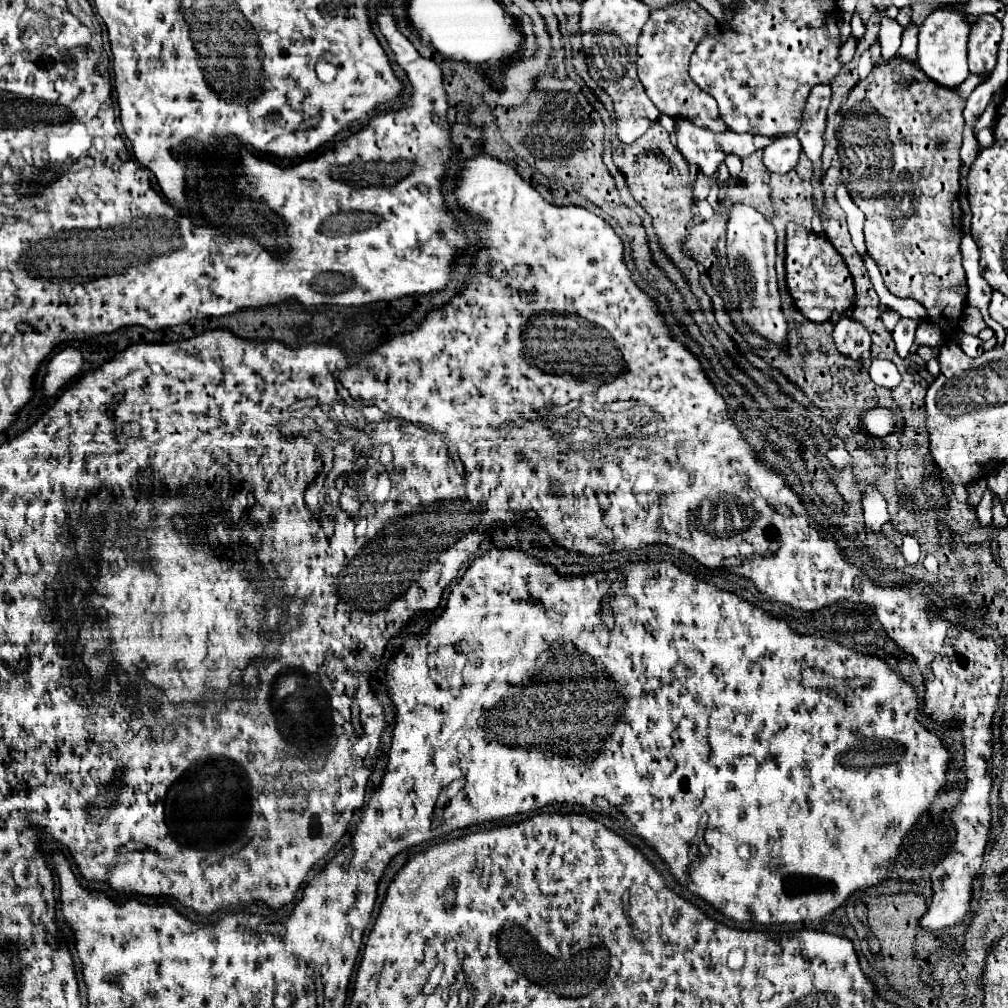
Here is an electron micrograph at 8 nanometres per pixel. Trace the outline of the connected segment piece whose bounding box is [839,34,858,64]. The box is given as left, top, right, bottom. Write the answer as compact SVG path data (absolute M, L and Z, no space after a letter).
M851 34L847 42L843 45L840 50L839 58L843 64L846 64L847 62L852 60L856 53L857 44L858 41L855 39L855 37L853 37L853 34Z

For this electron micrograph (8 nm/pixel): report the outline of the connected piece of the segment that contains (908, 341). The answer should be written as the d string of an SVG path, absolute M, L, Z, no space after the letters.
M899 319L895 331L893 331L893 339L895 339L895 351L901 359L905 359L909 355L909 349L913 345L913 337L915 337L915 329L917 323L913 319Z

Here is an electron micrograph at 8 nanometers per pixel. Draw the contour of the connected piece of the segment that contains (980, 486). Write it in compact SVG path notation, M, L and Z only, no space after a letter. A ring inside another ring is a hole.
M979 479L979 481L975 481L975 483L971 483L971 485L967 487L967 493L969 493L967 503L969 503L973 509L979 505L985 489L987 489L987 479Z

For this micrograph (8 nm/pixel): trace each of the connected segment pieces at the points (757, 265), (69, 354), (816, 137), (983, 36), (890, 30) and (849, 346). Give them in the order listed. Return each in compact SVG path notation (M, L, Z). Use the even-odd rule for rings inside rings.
M735 203L729 211L729 221L727 221L727 265L735 277L735 285L737 285L737 291L739 291L739 311L741 311L741 317L743 317L743 323L749 325L749 329L775 343L779 349L785 349L787 347L787 321L783 317L783 311L781 311L781 295L779 295L779 289L777 289L777 273L775 273L775 229L773 225L759 213L755 211L753 207L747 207L747 205L739 205Z
M65 347L59 353L55 353L49 361L47 375L43 381L43 393L45 397L55 397L63 385L71 381L71 377L77 377L81 373L83 357L81 351L75 347Z
M815 85L813 91L809 93L809 99L807 99L805 109L803 109L803 123L801 123L801 127L797 129L797 139L801 141L803 151L807 153L807 157L809 157L809 159L813 161L813 165L815 165L815 175L813 175L813 207L815 207L815 211L819 211L819 213L821 213L821 209L823 209L823 187L821 187L819 179L821 179L821 151L823 151L825 111L827 111L829 99L831 99L831 87L829 87L829 85Z
M993 15L977 17L969 33L969 71L989 77L997 63L997 47L1001 43L1003 25Z
M883 17L881 19L881 31L879 31L879 45L881 45L881 55L883 55L883 61L889 63L899 45L901 45L901 27L895 19L889 19L889 17Z
M841 317L833 331L835 347L841 355L851 359L861 359L863 353L871 347L871 337L861 323L855 323L853 317Z

